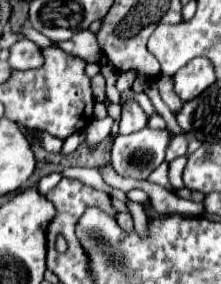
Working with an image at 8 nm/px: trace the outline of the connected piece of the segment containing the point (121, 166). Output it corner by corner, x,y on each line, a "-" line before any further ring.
143,128
129,136
117,136
111,150
111,164
117,174
129,178
147,178
165,158
169,130

